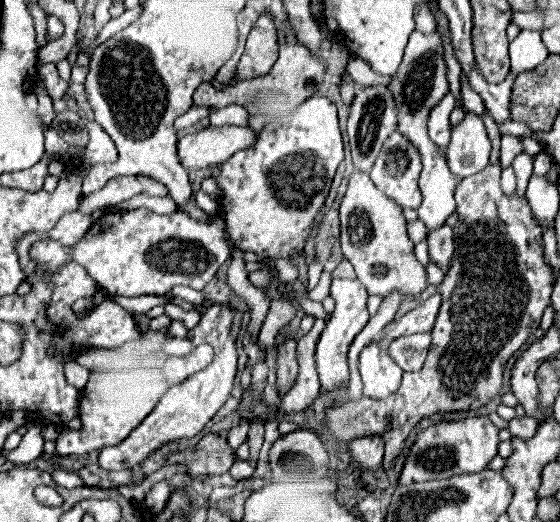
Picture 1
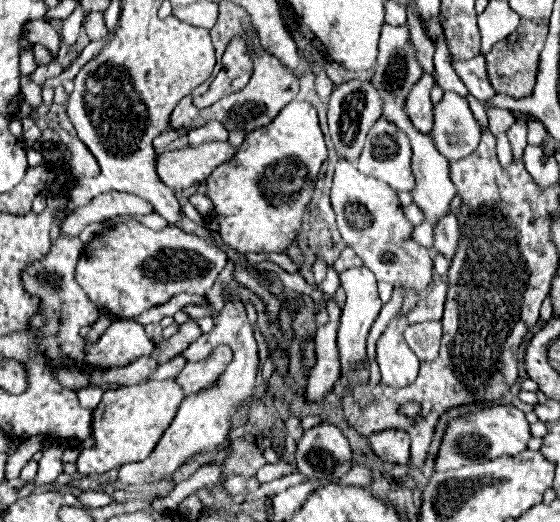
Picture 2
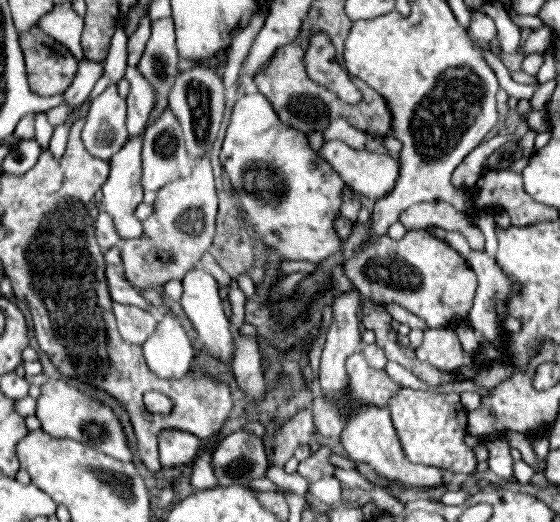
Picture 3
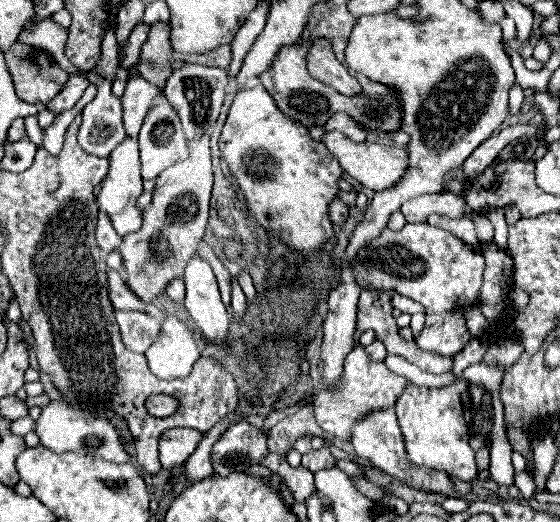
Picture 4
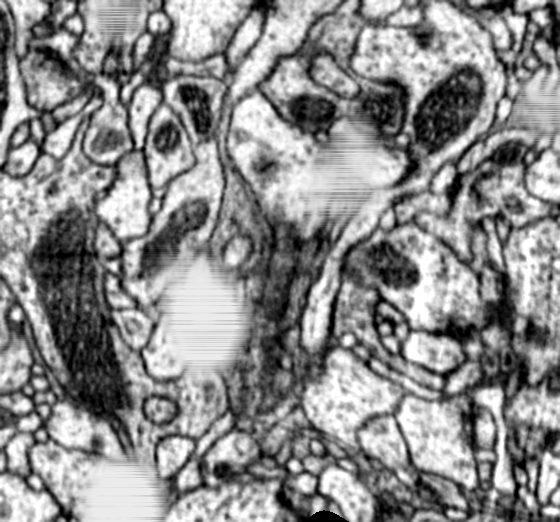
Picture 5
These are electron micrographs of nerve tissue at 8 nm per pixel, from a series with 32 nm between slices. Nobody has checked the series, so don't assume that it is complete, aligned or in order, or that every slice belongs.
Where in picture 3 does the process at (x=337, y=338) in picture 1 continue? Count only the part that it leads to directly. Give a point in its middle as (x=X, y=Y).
(x=201, y=304)

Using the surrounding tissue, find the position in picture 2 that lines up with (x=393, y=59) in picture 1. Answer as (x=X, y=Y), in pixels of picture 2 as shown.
(x=366, y=54)

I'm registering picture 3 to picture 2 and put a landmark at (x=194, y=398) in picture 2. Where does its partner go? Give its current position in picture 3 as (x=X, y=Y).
(x=375, y=405)

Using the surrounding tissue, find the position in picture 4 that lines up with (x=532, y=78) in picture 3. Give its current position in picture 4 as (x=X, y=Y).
(x=544, y=64)

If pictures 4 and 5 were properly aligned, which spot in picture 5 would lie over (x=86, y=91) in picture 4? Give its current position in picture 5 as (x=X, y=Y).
(x=94, y=96)

